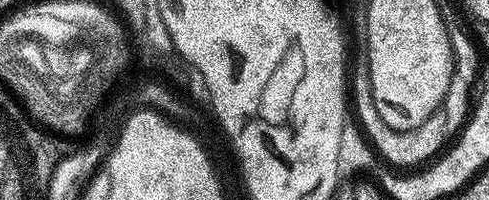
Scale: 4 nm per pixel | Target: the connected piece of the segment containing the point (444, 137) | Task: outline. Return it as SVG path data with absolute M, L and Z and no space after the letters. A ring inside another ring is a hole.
M360 71L360 74L353 81L351 78L350 93L351 96L352 93L356 96L354 117L364 137L370 142L372 149L381 158L384 156L390 164L414 165L410 167L423 166L425 163L431 162L449 144L450 134L446 131L446 111L443 107L432 113L424 123L418 123L418 127L413 129L395 129L384 122L382 115L378 115L367 72Z

